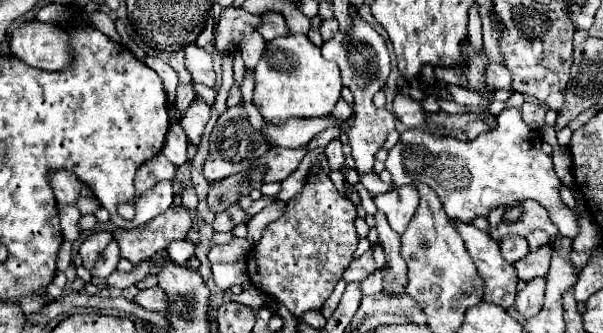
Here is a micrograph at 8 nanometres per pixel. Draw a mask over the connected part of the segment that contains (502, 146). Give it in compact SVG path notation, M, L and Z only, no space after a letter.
M517 108L503 110L497 116L497 128L493 132L483 132L469 142L437 130L405 130L399 142L389 150L385 166L397 186L427 184L435 190L443 212L453 224L473 222L473 218L487 216L507 202L533 198L549 210L561 234L577 234L579 230L577 218L559 198L561 180L553 170L551 156L541 152L539 134L523 122Z

